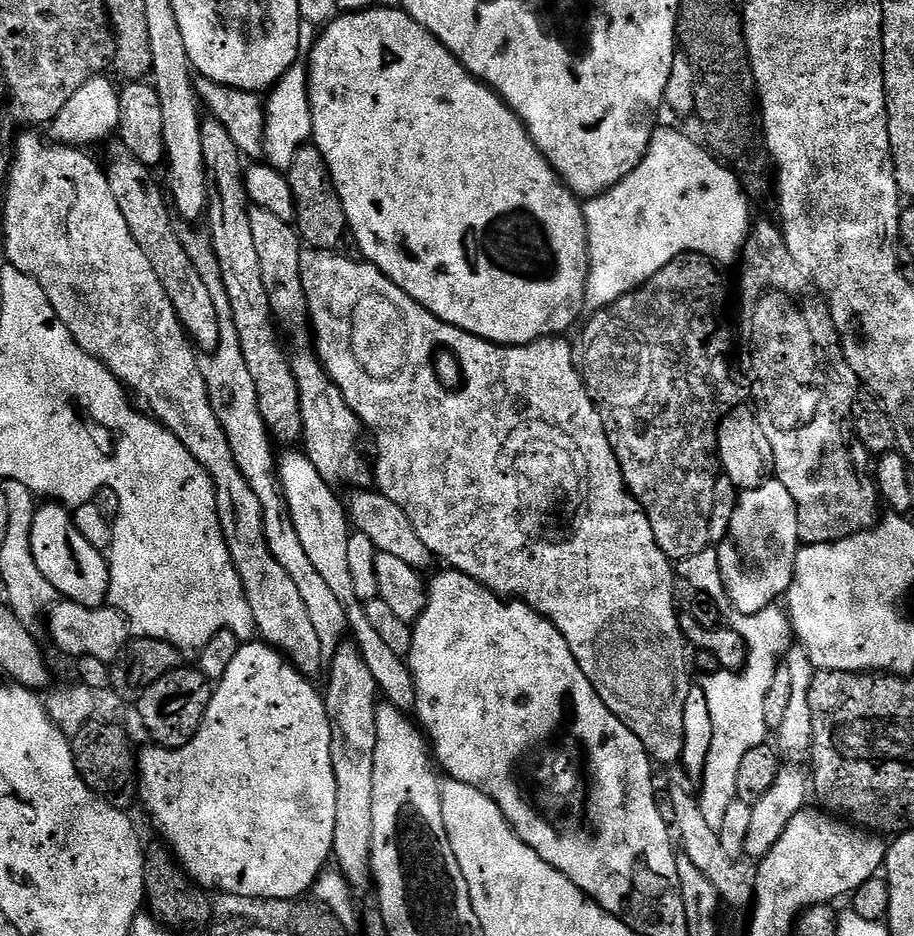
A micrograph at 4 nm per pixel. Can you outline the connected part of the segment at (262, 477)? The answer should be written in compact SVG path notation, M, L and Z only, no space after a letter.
M189 235L184 245L198 274L202 274L202 282L206 282L206 290L210 290L210 298L214 298L214 306L220 319L220 341L207 357L208 360L205 359L202 364L210 394L210 406L214 406L214 414L218 414L222 430L226 430L226 442L230 442L230 450L234 453L234 462L238 462L238 470L242 470L242 478L250 482L250 490L254 490L254 494L258 494L258 502L262 502L266 542L274 558L278 558L282 570L286 570L286 574L294 578L294 586L298 586L302 593L302 602L306 602L306 610L314 621L314 630L318 630L318 638L322 638L325 649L332 650L345 639L349 631L346 610L342 610L338 598L334 598L334 593L326 586L325 579L318 574L314 562L310 562L306 550L302 548L302 542L298 540L298 530L294 528L294 522L288 513L288 503L284 501L284 491L280 489L278 452L277 449L272 449L274 440L262 418L262 410L258 410L258 390L254 390L254 377L246 367L246 358L242 358L238 330L232 321L230 298L224 289L212 245L201 236Z

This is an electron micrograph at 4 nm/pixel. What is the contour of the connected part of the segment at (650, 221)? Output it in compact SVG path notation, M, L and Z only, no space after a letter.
M657 127L642 162L634 171L626 178L622 178L622 182L615 184L611 190L603 192L600 196L591 197L583 205L584 221L588 231L588 281L586 282L586 294L584 295L585 309L589 313L599 312L601 308L618 302L618 298L622 298L633 292L634 289L640 288L650 278L654 278L654 274L658 274L658 270L662 270L662 266L666 266L683 252L698 252L701 256L708 257L709 260L720 266L732 263L735 265L741 259L744 244L748 241L750 225L754 220L754 216L748 213L748 204L750 205L749 197L744 195L744 188L738 182L738 178L734 178L734 174L730 169L722 167L703 143L697 142L695 144L690 137L683 136L682 133L675 132L672 128Z

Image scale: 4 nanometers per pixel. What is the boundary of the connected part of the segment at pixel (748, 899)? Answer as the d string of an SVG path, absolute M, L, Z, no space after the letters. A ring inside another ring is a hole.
M684 784L671 785L670 791L676 819L674 828L678 833L678 844L682 852L682 847L684 847L683 855L690 862L694 862L694 866L698 866L698 870L702 870L702 874L706 874L710 882L714 882L714 890L718 890L721 901L727 907L729 904L732 908L747 909L754 899L753 877L749 873L747 876L742 869L736 868L737 861L730 854L726 854L720 841L719 831L708 825L706 818L702 815L697 793L693 789L691 792ZM678 831L680 831L680 836Z

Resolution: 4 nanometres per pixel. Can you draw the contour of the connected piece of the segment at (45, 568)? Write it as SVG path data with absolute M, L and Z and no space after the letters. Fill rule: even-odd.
M44 502L34 514L34 526L30 530L30 546L38 570L46 574L46 582L65 600L73 600L87 608L99 608L108 600L110 574L105 553L100 552L74 526L72 512L59 502Z

